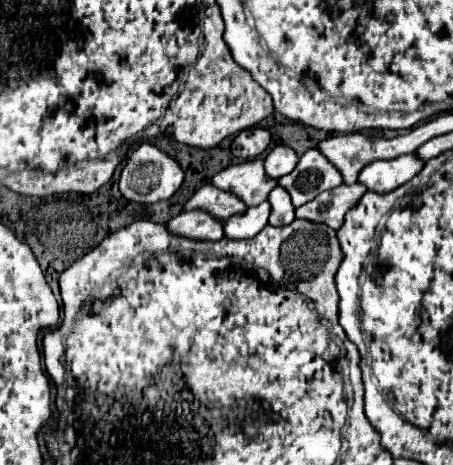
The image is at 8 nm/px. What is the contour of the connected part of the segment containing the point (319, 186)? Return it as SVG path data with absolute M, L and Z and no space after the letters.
M308 149L300 157L296 169L284 175L278 185L290 193L294 207L300 207L322 191L342 185L342 175L324 155L320 155L320 151Z

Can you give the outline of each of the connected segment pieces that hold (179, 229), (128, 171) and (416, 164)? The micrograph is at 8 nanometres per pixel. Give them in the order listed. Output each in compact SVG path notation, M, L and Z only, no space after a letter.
M182 211L168 221L168 231L178 237L194 241L220 241L224 237L222 221L204 211Z
M142 143L128 159L126 167L122 169L120 191L128 201L156 203L162 199L170 199L178 191L182 181L184 181L184 171L172 157L168 157L166 153L162 153L158 147L154 147L150 143Z
M402 155L392 161L376 161L364 167L358 183L362 183L368 191L386 193L410 181L422 167L424 167L424 161L420 161L414 155Z

